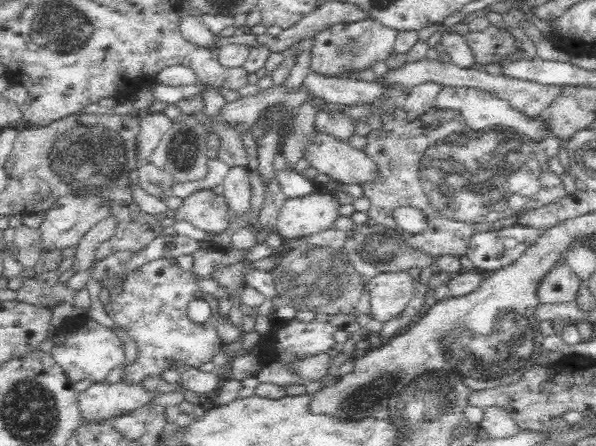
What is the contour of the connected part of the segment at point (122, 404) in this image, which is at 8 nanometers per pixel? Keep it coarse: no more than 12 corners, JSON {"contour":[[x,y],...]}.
{"contour":[[95,382],[78,394],[83,422],[99,423],[155,397],[140,383]]}

